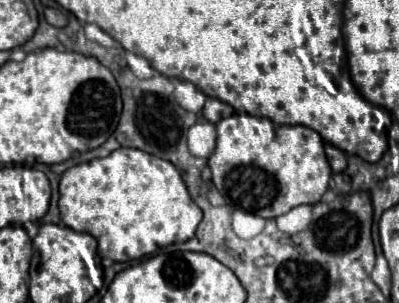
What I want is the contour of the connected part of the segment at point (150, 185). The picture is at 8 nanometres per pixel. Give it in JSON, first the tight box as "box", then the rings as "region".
{"box":[59,147,203,262],"region":[[[121,147],[103,159],[93,159],[89,163],[81,163],[67,169],[59,183],[59,211],[67,227],[89,233],[97,239],[99,257],[107,255],[114,262],[139,259],[151,255],[161,247],[179,241],[189,241],[195,235],[199,221],[203,219],[201,209],[191,201],[189,191],[181,179],[181,173],[173,163],[149,155],[145,151],[127,147]]]}

